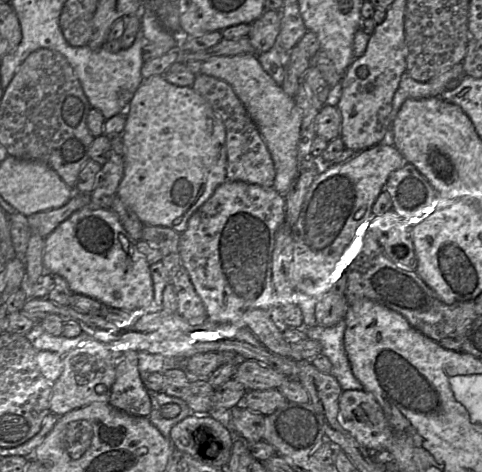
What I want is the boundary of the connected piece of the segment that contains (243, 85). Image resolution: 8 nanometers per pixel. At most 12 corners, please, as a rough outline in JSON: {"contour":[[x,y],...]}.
{"contour":[[255,54],[218,56],[226,81],[256,124],[286,196],[298,177],[301,110]]}

